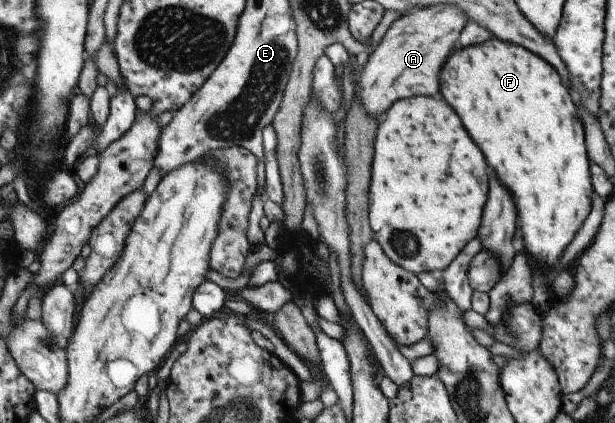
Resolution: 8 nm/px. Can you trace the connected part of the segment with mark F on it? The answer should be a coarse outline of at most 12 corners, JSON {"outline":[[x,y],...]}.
{"outline":[[501,40],[438,72],[524,252],[554,266],[592,206],[562,78]]}

